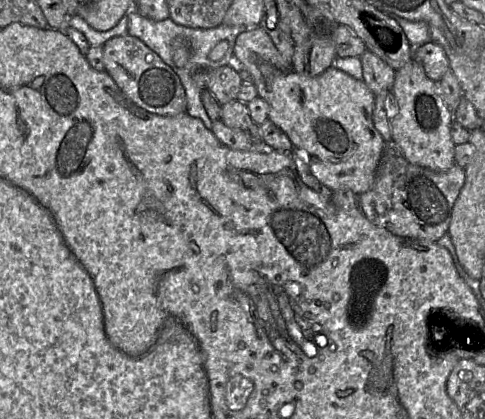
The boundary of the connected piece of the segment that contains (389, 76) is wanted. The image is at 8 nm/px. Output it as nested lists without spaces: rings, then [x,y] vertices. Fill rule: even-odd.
[[[370,51],[361,56],[363,82],[376,96],[383,91],[391,91],[396,71]]]

